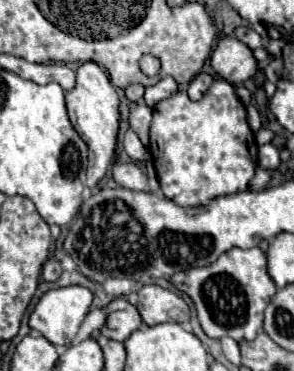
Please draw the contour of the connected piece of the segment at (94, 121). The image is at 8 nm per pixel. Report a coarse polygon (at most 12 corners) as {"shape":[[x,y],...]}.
{"shape":[[95,61],[67,91],[71,125],[89,147],[87,185],[113,161],[119,97]]}

